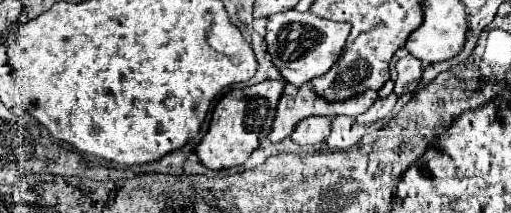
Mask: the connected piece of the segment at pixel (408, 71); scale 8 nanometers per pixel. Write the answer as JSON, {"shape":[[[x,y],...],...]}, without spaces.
{"shape":[[[407,54],[397,62],[397,80],[395,80],[395,94],[403,96],[407,92],[415,92],[421,80],[421,62]]]}

